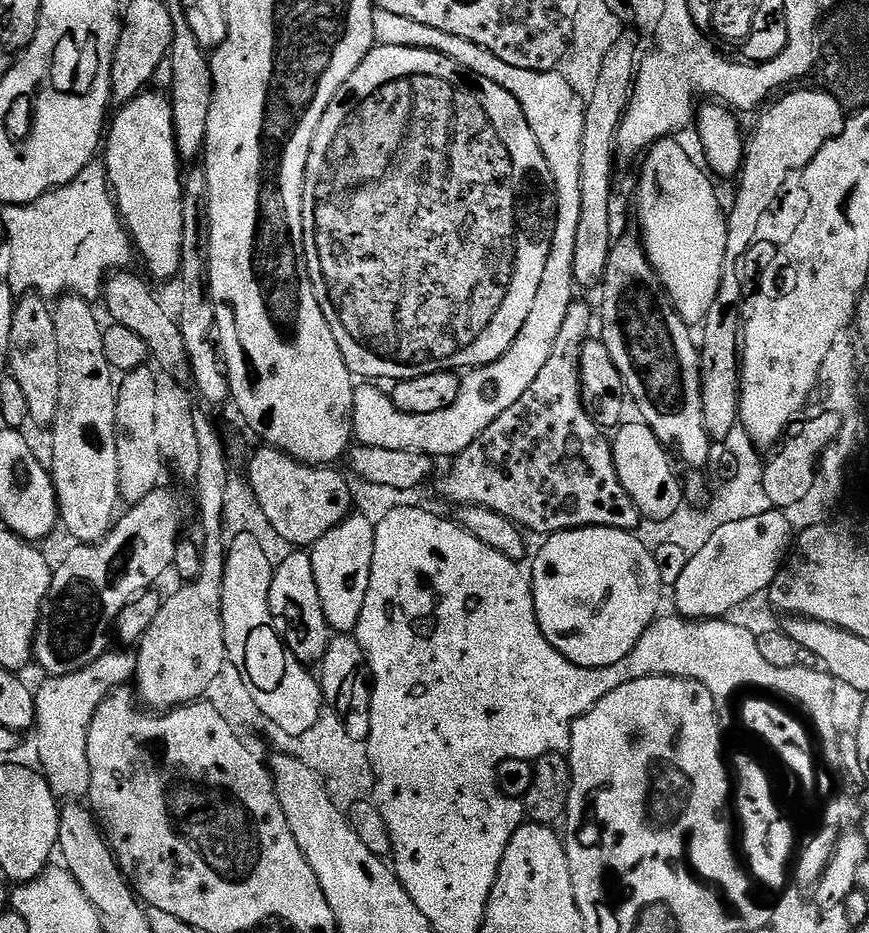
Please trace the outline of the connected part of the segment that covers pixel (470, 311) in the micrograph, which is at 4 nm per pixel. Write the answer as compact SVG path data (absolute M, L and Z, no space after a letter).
M376 46L376 47L373 47L373 49L372 49L372 51L371 51L371 52L369 52L369 53L368 53L368 57L367 57L367 58L366 58L366 59L364 59L364 61L362 61L362 63L361 63L361 64L360 64L360 65L359 65L359 66L358 66L358 70L354 70L354 74L350 74L350 78L349 78L349 79L348 79L348 80L347 80L347 81L346 81L346 82L345 82L345 84L343 84L343 85L342 85L342 87L341 87L341 88L340 88L340 89L339 89L339 90L338 90L338 94L337 94L337 95L336 95L336 97L335 97L335 98L334 98L334 102L330 102L330 106L329 106L329 107L328 107L328 109L327 109L327 110L326 110L326 114L325 114L325 115L324 115L324 117L323 117L323 118L322 118L322 122L321 122L321 123L320 123L320 125L319 125L319 126L318 126L318 134L317 134L317 135L316 135L316 137L315 137L315 138L314 138L314 142L313 142L313 143L312 143L312 158L311 158L311 161L310 161L310 176L311 176L311 179L312 179L312 180L313 180L313 181L314 181L314 184L315 184L315 180L316 180L316 209L314 209L314 210L313 210L313 212L312 212L312 209L311 209L311 212L310 212L310 216L311 216L311 219L312 219L312 216L313 216L313 218L314 218L314 219L316 219L316 265L314 265L314 266L313 266L313 268L312 268L312 265L311 265L311 268L310 268L310 272L311 272L311 275L312 275L312 276L313 276L313 277L316 277L316 278L318 278L318 279L317 279L317 280L316 280L316 281L315 281L315 286L316 286L316 297L317 297L317 298L318 298L318 302L319 302L319 303L320 303L320 305L321 305L321 306L322 306L322 310L323 310L323 311L324 311L324 317L325 317L325 318L326 318L326 322L327 322L327 323L328 323L328 325L329 325L329 326L330 326L330 330L331 330L331 331L332 331L332 333L333 333L333 334L334 334L334 338L335 338L335 339L336 339L336 341L337 341L337 342L338 342L338 350L342 350L342 358L343 358L343 359L344 359L344 361L345 361L345 362L346 362L346 366L347 366L347 367L348 367L348 368L349 368L349 370L350 370L350 371L352 371L352 374L353 374L353 377L356 377L356 378L360 378L360 376L365 376L365 377L364 377L364 378L363 378L363 379L364 379L364 380L365 380L365 381L368 381L368 382L381 382L381 381L380 381L380 380L388 380L388 381L387 381L387 382L395 382L395 381L398 381L398 380L409 380L409 379L410 379L410 378L418 378L418 377L419 377L419 376L425 376L425 375L426 375L426 374L434 374L434 373L435 373L435 372L456 372L456 371L457 371L457 370L461 370L461 369L460 369L460 368L464 368L464 369L463 369L463 370L475 370L475 369L477 369L477 368L483 368L483 367L484 367L484 365L485 365L485 364L492 364L492 363L494 363L494 361L495 361L495 360L501 360L501 358L503 358L503 357L504 357L504 356L505 356L505 354L506 354L506 353L508 353L508 351L509 351L509 350L510 350L510 346L511 346L511 345L512 345L512 344L513 344L513 342L515 342L515 340L516 340L516 339L517 339L517 338L518 338L518 334L519 334L519 333L520 333L520 331L521 331L521 330L523 330L523 329L524 329L524 328L525 328L525 327L526 327L526 320L527 320L527 319L528 319L528 318L530 318L530 314L531 314L531 313L532 313L532 311L533 311L533 310L534 310L534 302L535 302L535 301L536 301L536 299L537 299L537 298L538 298L538 286L542 286L542 274L543 274L543 273L544 273L544 271L545 271L545 270L546 270L546 262L547 262L547 261L548 261L548 259L549 259L549 258L550 258L550 250L551 250L551 249L552 249L552 239L553 239L553 238L554 238L554 230L555 230L555 229L556 229L556 194L555 194L555 191L554 191L554 181L553 181L553 179L552 179L552 175L551 175L551 174L550 174L550 166L549 166L549 165L548 165L548 163L547 163L547 162L546 162L546 158L545 158L545 157L544 157L544 155L543 155L543 154L542 154L542 150L541 150L541 149L540 149L540 147L539 147L539 146L538 146L538 138L534 138L534 130L530 130L530 122L526 122L526 114L525 114L525 113L524 113L524 111L523 111L523 110L522 110L522 106L521 106L521 105L520 105L520 104L519 104L519 103L518 103L518 102L517 102L517 100L516 100L516 99L515 99L515 98L513 98L513 96L512 96L512 95L511 95L511 94L510 94L510 93L508 93L508 92L507 92L507 91L506 91L506 90L502 90L502 86L498 86L498 85L497 85L497 84L495 84L495 83L494 83L494 82L490 82L490 81L489 81L489 80L487 80L487 79L486 79L486 78L482 78L482 77L481 77L481 76L474 76L474 75L472 75L472 73L470 73L470 72L465 72L465 71L464 71L464 69L463 69L463 68L461 68L461 67L460 67L460 65L458 65L458 64L455 64L455 62L454 62L454 61L452 61L452 60L451 60L451 59L450 59L450 58L449 58L449 56L443 56L443 55L442 55L442 54L438 54L438 53L437 53L437 52L431 52L431 51L430 51L430 50L422 50L422 49L421 49L421 48L407 48L407 47L406 47L406 46Z

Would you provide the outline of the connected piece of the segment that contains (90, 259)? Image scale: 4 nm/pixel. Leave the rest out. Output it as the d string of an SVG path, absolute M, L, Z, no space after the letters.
M93 162L86 166L86 170L82 170L82 174L78 178L71 180L66 186L56 188L52 192L48 192L42 198L34 201L33 204L14 204L3 209L4 212L4 228L8 231L8 244L12 247L12 280L10 284L17 293L39 294L45 298L60 298L65 294L80 296L89 302L96 302L101 299L102 293L105 291L105 283L113 274L129 267L132 256L134 260L134 245L131 236L128 235L128 229L124 226L124 221L120 218L120 211L116 208L116 201L112 195L112 189L108 180L108 174L105 165L100 162Z

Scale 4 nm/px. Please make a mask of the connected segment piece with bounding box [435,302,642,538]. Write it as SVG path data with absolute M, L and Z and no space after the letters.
M580 302L573 303L566 316L566 322L562 324L562 330L558 334L558 338L552 344L550 358L546 362L546 366L542 366L542 374L538 374L538 378L534 378L530 390L526 390L526 394L522 394L522 398L518 398L518 402L514 402L514 406L510 406L510 410L506 410L501 414L468 449L455 457L451 461L452 469L440 481L438 481L439 479L435 481L442 499L449 500L450 503L456 504L455 506L492 510L502 514L507 520L513 520L513 522L520 525L521 529L527 530L529 533L531 533L530 531L541 532L541 537L544 538L551 536L554 532L569 532L575 528L617 528L623 532L636 530L636 527L642 523L642 517L640 511L636 509L636 503L630 498L626 486L620 481L619 472L616 469L616 458L612 453L612 440L609 437L604 437L607 435L602 431L600 425L584 409L584 396L580 393L580 355L584 349L584 344L592 335L591 310L586 305L580 304Z

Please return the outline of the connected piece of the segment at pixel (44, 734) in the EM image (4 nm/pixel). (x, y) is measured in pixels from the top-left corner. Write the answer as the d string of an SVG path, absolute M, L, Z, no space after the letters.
M126 648L120 651L110 650L90 666L72 675L47 677L42 686L37 687L38 754L43 775L59 799L80 800L88 795L92 773L88 738L97 708L112 692L130 684L136 677L137 653Z

